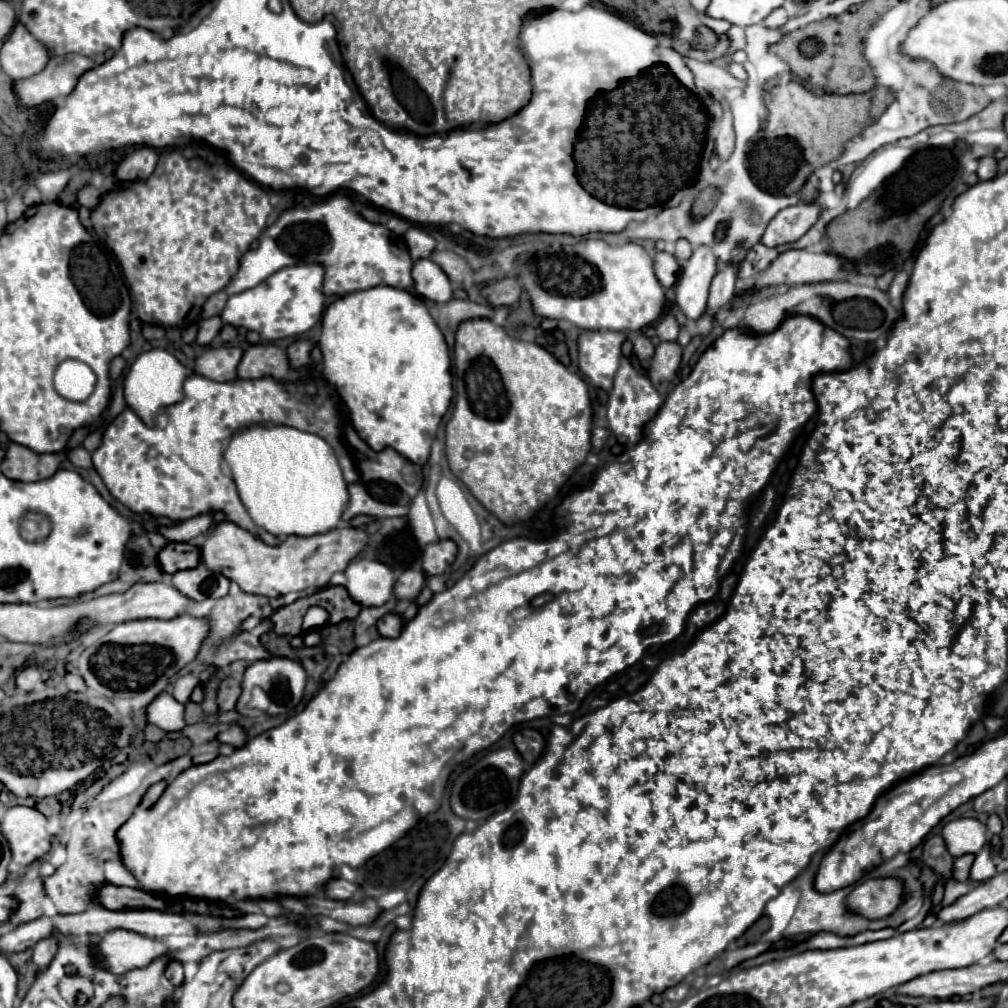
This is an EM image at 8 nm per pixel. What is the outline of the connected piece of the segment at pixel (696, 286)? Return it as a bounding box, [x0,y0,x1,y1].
[676,246,718,320]

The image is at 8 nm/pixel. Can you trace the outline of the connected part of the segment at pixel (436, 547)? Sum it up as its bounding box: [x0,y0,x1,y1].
[422,540,456,574]

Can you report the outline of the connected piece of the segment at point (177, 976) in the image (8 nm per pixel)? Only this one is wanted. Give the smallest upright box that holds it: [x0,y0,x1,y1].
[164,962,184,986]

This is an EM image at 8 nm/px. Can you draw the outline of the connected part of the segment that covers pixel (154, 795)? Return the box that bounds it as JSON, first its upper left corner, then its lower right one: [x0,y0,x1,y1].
[140,780,166,808]

